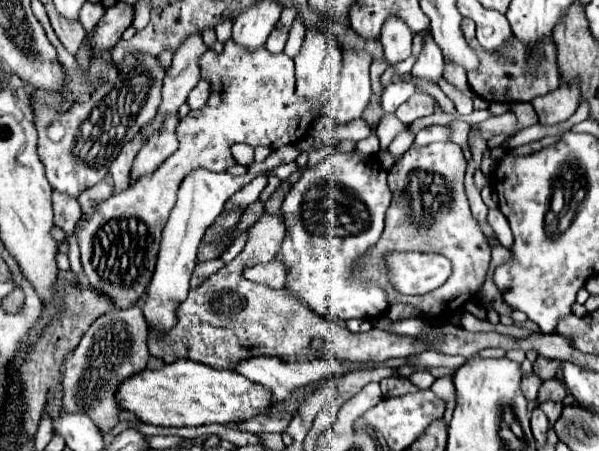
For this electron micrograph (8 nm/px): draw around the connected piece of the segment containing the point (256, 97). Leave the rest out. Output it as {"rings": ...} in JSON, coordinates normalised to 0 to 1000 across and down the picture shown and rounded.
{"rings":[[[382,84],[376,93],[376,106],[369,120],[342,115],[332,129],[332,151],[336,151],[336,173],[352,186],[352,213],[336,244],[319,244],[299,271],[299,279],[295,279],[299,333],[292,341],[285,341],[285,350],[279,350],[279,359],[272,359],[272,368],[265,368],[265,377],[259,377],[259,386],[235,395],[225,412],[219,412],[199,430],[189,430],[172,448],[162,448],[155,470],[139,470],[135,483],[129,488],[125,519],[132,532],[132,550],[135,550],[135,585],[139,585],[145,625],[155,639],[182,652],[189,661],[189,670],[195,674],[195,683],[222,678],[245,643],[255,599],[259,599],[259,581],[262,581],[269,510],[279,497],[279,479],[282,479],[285,461],[292,457],[295,421],[299,421],[306,390],[312,390],[319,377],[326,377],[332,368],[356,377],[356,381],[376,381],[376,373],[396,364],[392,350],[386,346],[386,324],[396,315],[419,319],[419,324],[469,328],[469,324],[489,319],[492,310],[506,308],[514,295],[509,293],[513,279],[523,277],[528,262],[526,237],[539,231],[539,213],[534,213],[531,222],[516,220],[514,226],[506,226],[506,217],[499,217],[492,208],[489,133],[472,115],[452,120],[449,111],[442,111],[442,102],[422,115],[422,111],[399,102],[389,84]]]}

